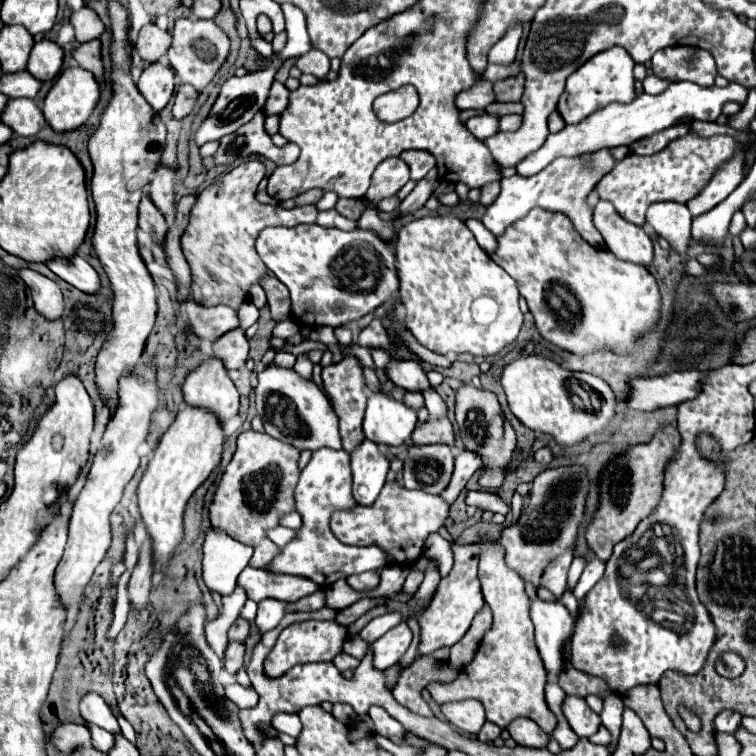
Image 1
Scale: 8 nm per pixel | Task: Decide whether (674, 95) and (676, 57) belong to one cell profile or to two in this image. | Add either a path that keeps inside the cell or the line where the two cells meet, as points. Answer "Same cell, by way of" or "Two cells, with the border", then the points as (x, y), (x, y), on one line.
Two cells, with the border (669, 82), (675, 83), (689, 81), (694, 82), (695, 84), (698, 84), (700, 87), (705, 88), (710, 88), (714, 85)

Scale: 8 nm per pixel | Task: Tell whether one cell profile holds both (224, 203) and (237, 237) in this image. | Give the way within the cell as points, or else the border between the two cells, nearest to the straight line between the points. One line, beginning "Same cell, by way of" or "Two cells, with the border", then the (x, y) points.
Same cell, by way of (222, 220)

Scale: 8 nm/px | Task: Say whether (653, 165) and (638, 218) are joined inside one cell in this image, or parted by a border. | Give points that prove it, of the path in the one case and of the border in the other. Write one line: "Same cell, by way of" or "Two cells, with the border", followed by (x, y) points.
Same cell, by way of (644, 188), (631, 202), (634, 217)

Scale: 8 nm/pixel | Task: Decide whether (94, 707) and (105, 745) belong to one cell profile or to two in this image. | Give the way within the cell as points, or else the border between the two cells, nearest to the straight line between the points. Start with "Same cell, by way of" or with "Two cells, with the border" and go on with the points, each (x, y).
Two cells, with the border (84, 721), (92, 722), (93, 724), (96, 724), (97, 726), (100, 726), (101, 728), (108, 730), (109, 732), (111, 732), (111, 734), (114, 735)

